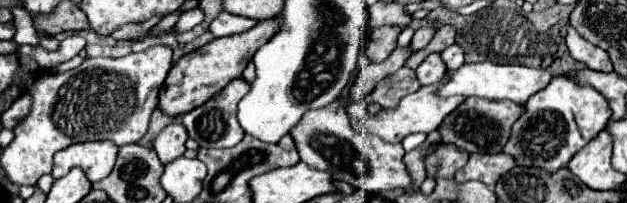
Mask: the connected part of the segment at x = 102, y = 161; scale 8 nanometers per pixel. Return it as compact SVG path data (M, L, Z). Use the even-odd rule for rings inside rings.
M92 141L92 143L76 143L66 147L54 155L52 177L64 177L72 167L80 167L90 183L96 183L110 175L116 161L118 147L112 141Z

